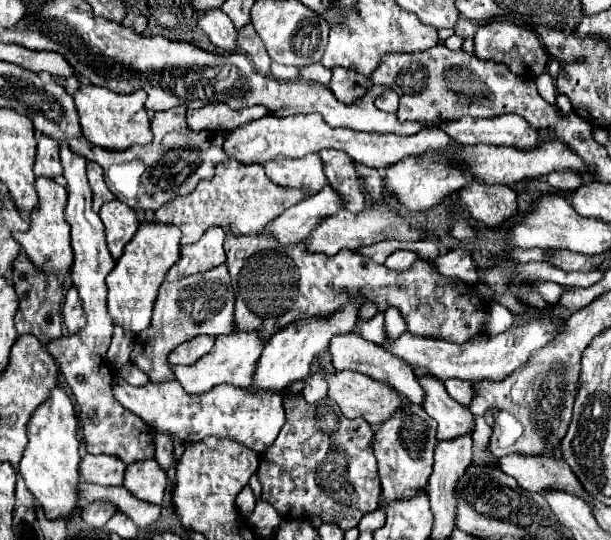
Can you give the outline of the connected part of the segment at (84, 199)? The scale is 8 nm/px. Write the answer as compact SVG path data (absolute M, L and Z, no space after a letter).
M60 148L60 158L64 166L64 178L68 180L68 204L66 204L66 222L72 230L72 248L74 248L74 266L72 282L80 294L84 314L88 318L86 328L74 336L60 338L50 342L46 350L60 362L60 372L64 366L64 378L72 388L76 402L80 404L80 430L84 434L86 452L106 454L122 460L124 464L134 464L138 460L154 458L154 430L140 420L136 414L126 410L112 394L114 368L106 358L106 350L112 340L114 322L106 310L106 276L112 272L114 258L106 248L104 224L100 216L92 210L92 190L86 178L86 158L72 154L68 148Z

